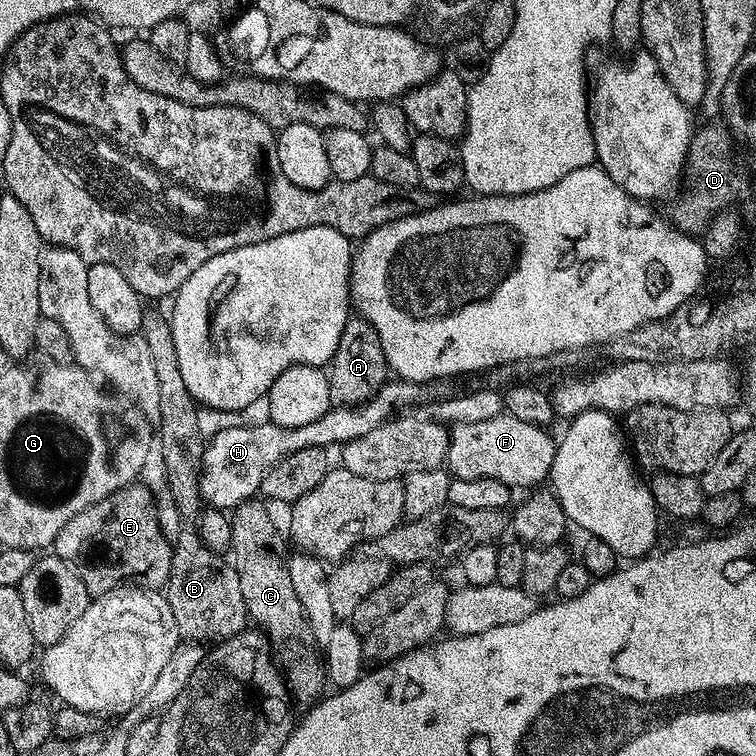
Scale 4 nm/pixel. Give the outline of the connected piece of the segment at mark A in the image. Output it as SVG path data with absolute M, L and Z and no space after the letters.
M353 315L342 330L342 338L338 342L338 350L332 363L327 365L328 393L333 405L341 408L355 408L364 404L390 379L390 366L386 362L386 354L382 350L382 342L378 338L378 330L370 326L363 316Z

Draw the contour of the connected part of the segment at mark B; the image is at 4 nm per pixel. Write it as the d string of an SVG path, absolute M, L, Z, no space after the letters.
M181 527L178 538L174 541L172 549L172 573L168 575L166 595L170 609L174 612L175 625L178 626L178 634L184 642L219 642L236 636L239 632L249 627L246 602L242 598L242 586L238 582L238 574L235 567L220 568L221 557L212 552L203 544L195 527Z

